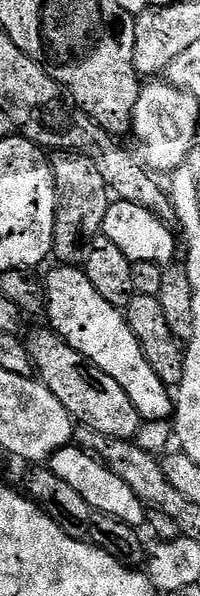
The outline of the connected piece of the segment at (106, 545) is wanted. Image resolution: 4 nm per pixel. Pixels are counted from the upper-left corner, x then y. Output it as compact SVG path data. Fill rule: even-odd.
M49 467L25 469L28 470L24 473L23 492L36 502L39 509L43 509L46 516L54 519L54 523L58 523L60 532L64 534L65 538L72 541L84 541L93 550L99 551L105 558L111 559L113 562L116 560L117 566L126 569L139 570L145 564L146 551L144 555L144 545L140 542L140 533L135 528L119 521L116 517L96 510Z

